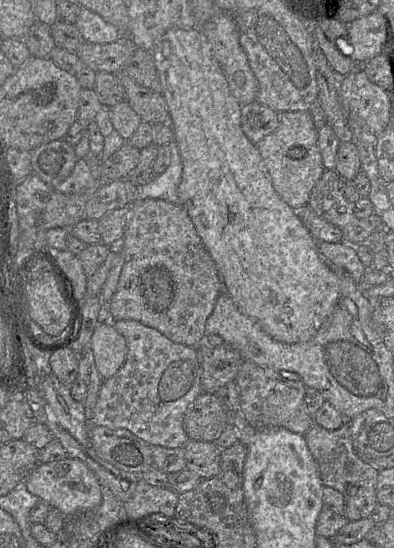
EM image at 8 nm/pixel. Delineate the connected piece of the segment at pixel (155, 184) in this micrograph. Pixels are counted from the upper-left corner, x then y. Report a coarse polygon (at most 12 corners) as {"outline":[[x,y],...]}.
{"outline":[[174,140],[171,164],[139,187],[138,200],[180,204],[183,162]]}

